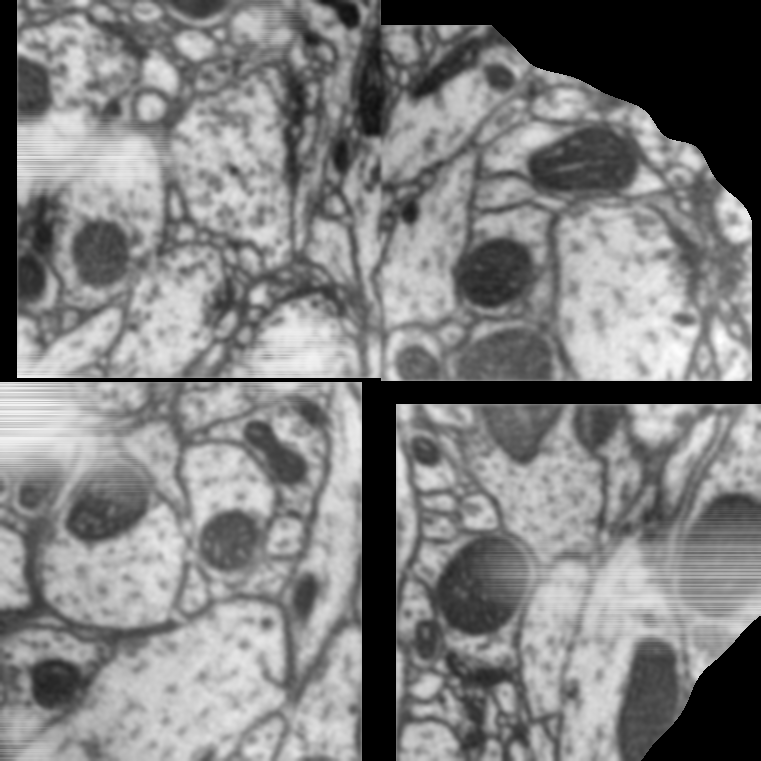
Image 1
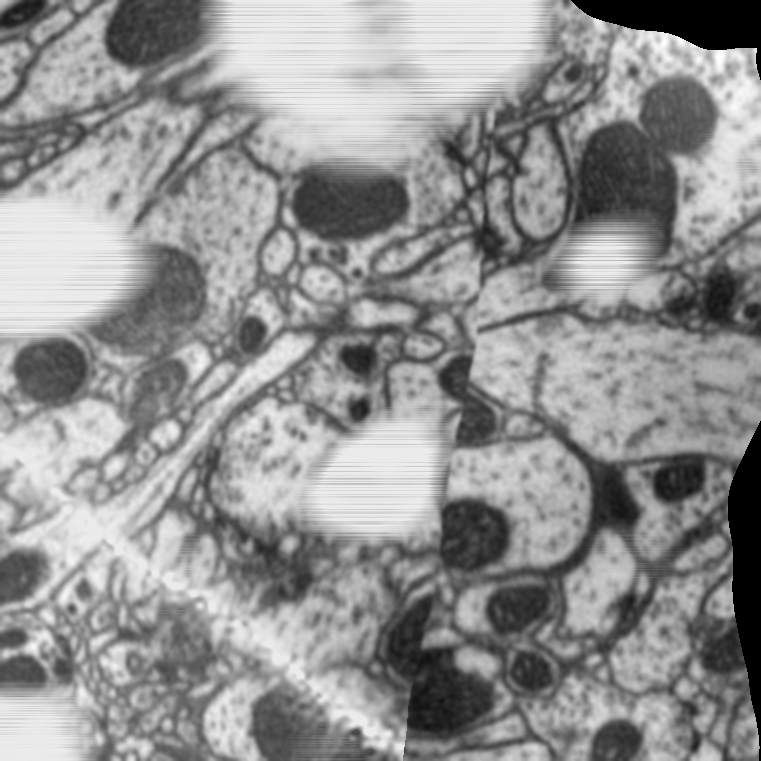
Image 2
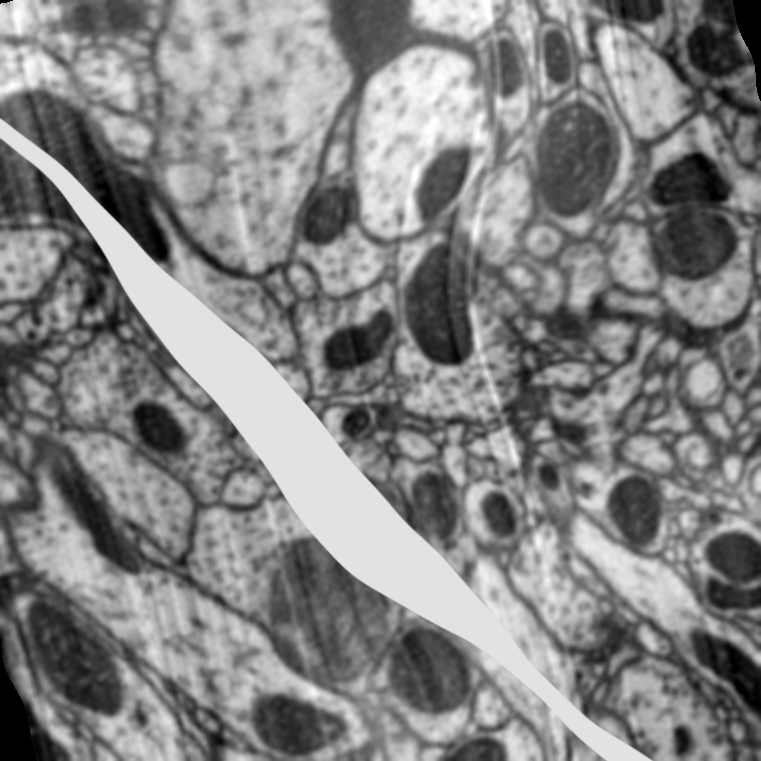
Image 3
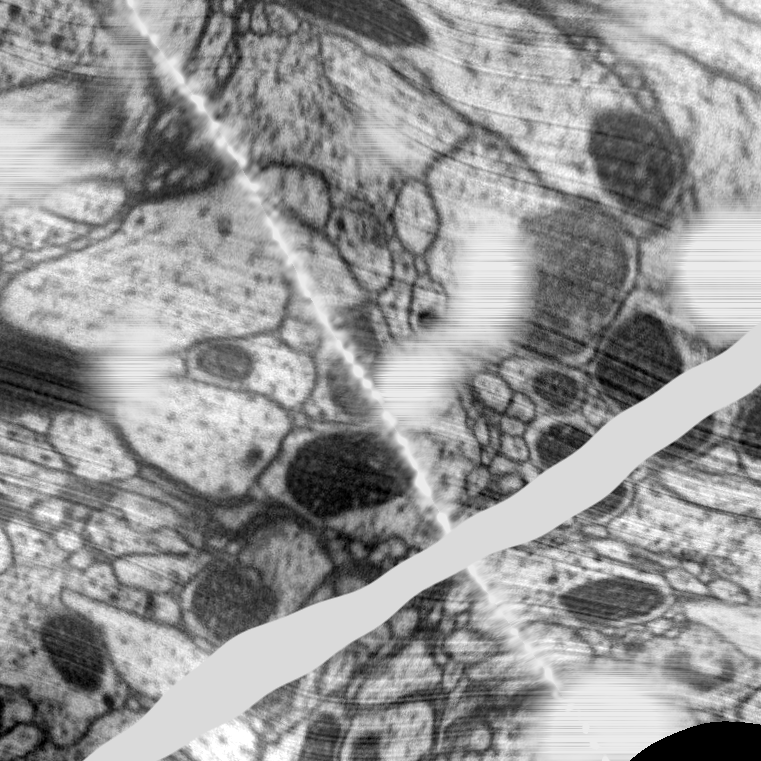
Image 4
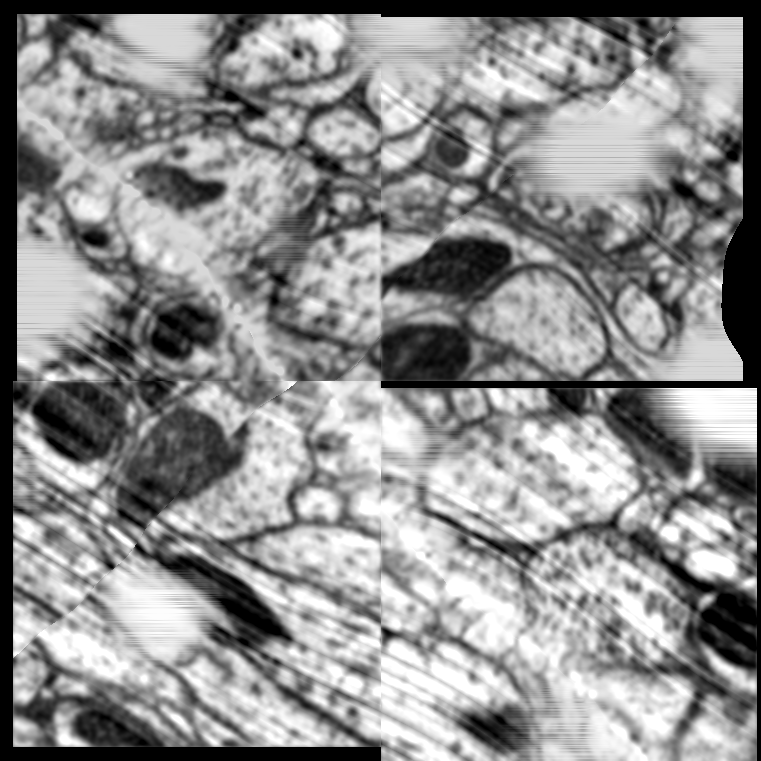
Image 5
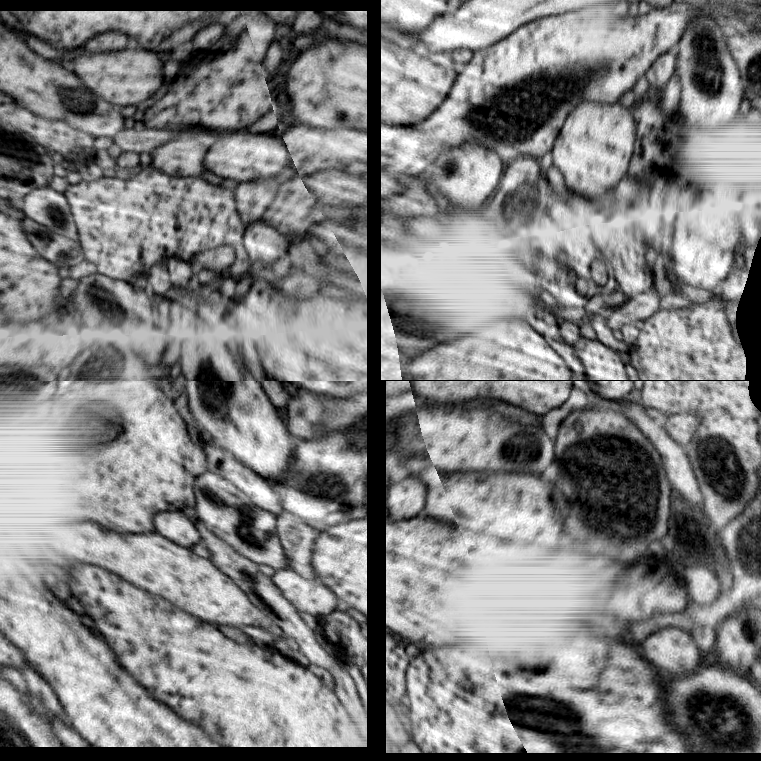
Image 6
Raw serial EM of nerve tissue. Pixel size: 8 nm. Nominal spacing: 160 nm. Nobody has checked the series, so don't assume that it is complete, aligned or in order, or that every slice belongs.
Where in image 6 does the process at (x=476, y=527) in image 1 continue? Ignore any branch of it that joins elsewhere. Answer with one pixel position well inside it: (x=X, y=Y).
(x=176, y=527)

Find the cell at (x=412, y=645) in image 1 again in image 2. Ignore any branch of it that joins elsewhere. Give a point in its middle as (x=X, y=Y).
(x=402, y=255)

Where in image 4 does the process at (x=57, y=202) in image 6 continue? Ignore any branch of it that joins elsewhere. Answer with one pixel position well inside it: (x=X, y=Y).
(x=724, y=590)

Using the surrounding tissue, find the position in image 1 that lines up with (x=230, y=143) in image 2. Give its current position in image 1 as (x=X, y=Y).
(x=591, y=525)

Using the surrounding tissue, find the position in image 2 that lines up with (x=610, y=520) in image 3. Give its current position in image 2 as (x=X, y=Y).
(x=85, y=566)

